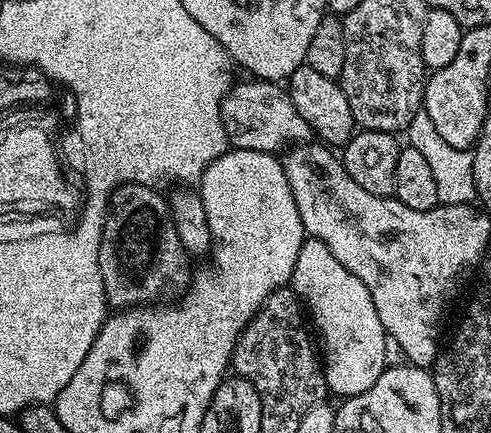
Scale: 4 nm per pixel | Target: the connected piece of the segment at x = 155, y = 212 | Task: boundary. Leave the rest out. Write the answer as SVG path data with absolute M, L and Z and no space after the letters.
M119 184L108 198L110 213L102 221L98 265L111 309L125 310L161 301L166 291L181 293L192 279L191 257L184 242L180 242L167 197L158 192L148 184Z

